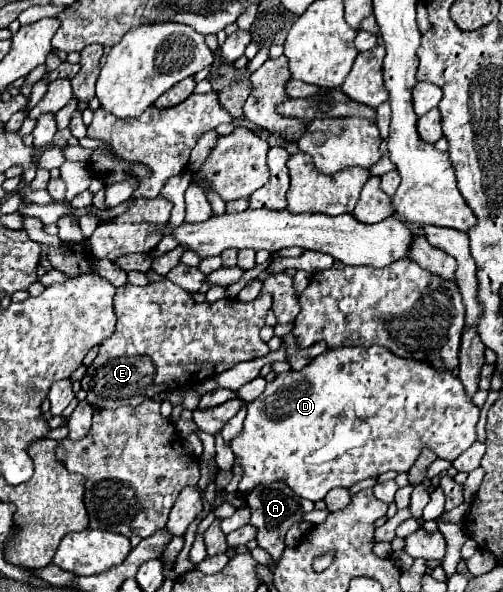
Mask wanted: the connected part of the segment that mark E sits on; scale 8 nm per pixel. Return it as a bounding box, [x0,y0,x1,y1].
[80,278,272,410]

